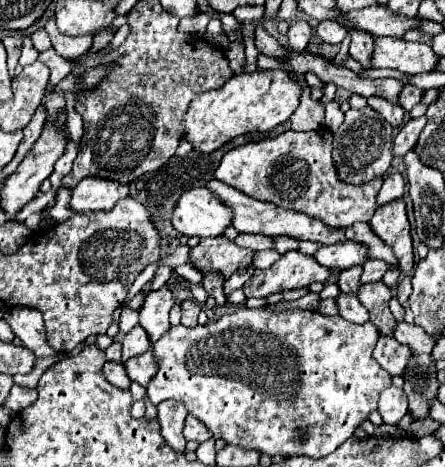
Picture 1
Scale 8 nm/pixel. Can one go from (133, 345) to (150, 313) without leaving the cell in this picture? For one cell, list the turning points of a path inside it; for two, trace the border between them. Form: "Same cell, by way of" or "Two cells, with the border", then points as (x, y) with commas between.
Two cells, with the border (139, 324), (147, 331), (147, 335), (152, 343)

